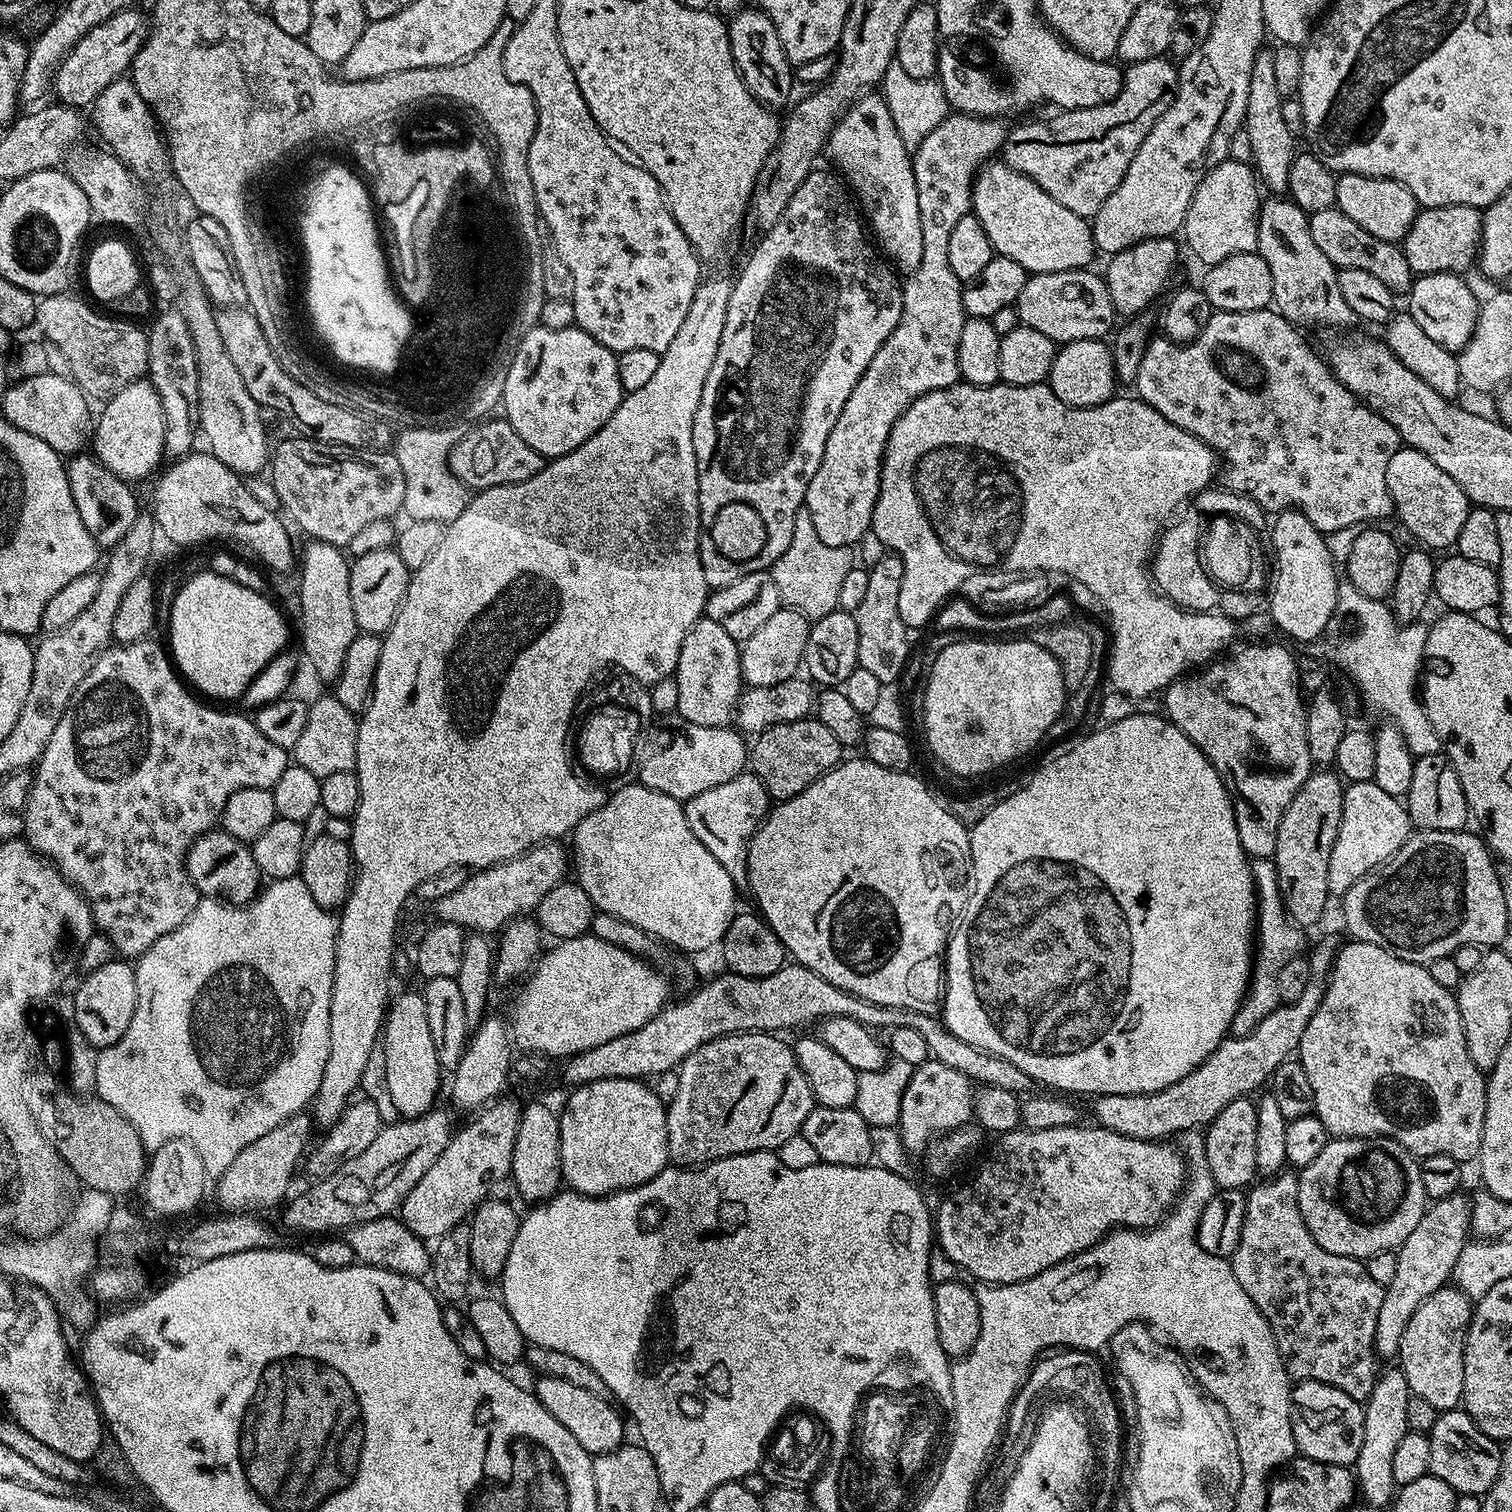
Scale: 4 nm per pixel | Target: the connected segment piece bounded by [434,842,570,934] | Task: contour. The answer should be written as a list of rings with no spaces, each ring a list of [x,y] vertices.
[[[560,842],[535,844],[512,860],[473,871],[454,894],[446,894],[446,898],[435,904],[434,912],[443,923],[458,924],[476,934],[499,933],[509,922],[535,913],[540,900],[554,886],[565,883],[564,875],[570,872],[570,856],[562,845]]]

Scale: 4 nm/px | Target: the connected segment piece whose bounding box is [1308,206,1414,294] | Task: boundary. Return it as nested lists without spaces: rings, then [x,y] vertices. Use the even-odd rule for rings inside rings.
[[[1335,206],[1311,213],[1308,221],[1310,238],[1314,238],[1318,250],[1330,258],[1337,270],[1366,270],[1366,274],[1374,274],[1374,278],[1378,278],[1393,294],[1406,294],[1411,290],[1414,273],[1410,270],[1410,262],[1406,262],[1406,254],[1399,243],[1374,238],[1374,234],[1362,230],[1354,218],[1346,218],[1346,214],[1342,214]]]

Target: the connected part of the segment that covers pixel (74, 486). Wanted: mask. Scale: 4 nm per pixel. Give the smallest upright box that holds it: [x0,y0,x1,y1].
[67,455,138,550]

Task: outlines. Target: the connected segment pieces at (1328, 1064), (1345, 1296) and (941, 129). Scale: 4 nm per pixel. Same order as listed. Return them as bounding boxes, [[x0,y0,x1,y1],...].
[[1298,940,1488,1162],[1230,1170,1385,1402],[804,114,1004,548]]

